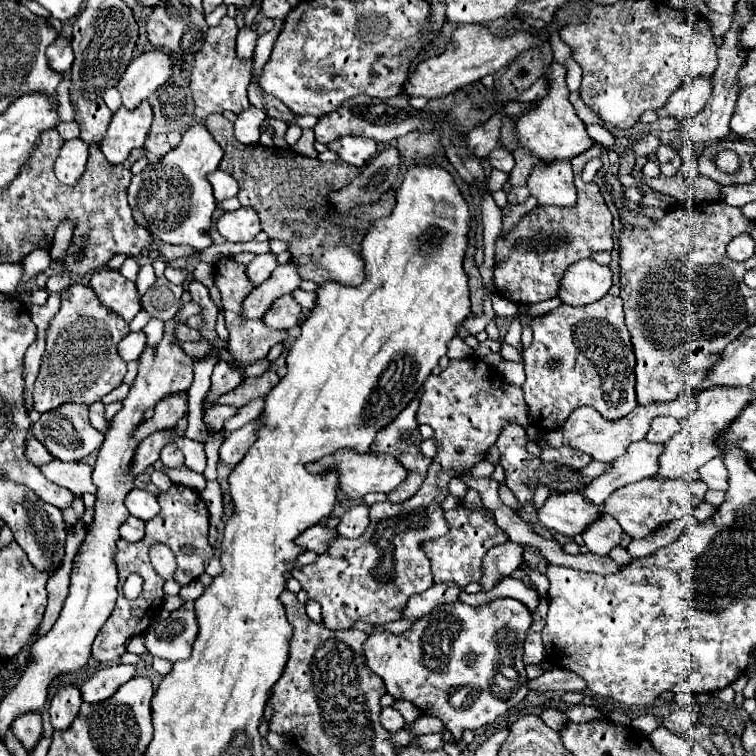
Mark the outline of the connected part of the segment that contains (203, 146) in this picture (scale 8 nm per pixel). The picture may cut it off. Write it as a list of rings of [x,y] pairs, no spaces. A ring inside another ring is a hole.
[[[203,124],[191,126],[183,132],[183,140],[175,150],[159,158],[153,166],[147,166],[141,174],[133,176],[127,194],[135,222],[147,228],[151,236],[163,244],[187,244],[195,250],[209,248],[213,244],[209,236],[211,216],[217,202],[207,174],[219,168],[221,156],[221,146]]]

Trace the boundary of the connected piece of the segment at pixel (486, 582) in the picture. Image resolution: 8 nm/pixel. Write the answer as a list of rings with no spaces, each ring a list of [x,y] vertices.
[[[505,542],[487,552],[483,558],[483,580],[479,580],[483,592],[495,588],[503,578],[511,576],[523,562],[523,546]]]

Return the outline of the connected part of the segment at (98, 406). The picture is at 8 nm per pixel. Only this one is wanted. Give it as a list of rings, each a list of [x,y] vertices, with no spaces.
[[[95,402],[95,404],[89,406],[89,422],[91,422],[91,426],[97,428],[99,432],[105,432],[105,430],[109,428],[109,422],[105,420],[103,412],[105,412],[103,402]]]

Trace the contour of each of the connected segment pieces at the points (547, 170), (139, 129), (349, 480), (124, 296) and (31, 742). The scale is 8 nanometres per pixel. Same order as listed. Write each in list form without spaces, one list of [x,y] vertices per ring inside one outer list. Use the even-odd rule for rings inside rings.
[[[567,160],[551,162],[551,164],[539,164],[533,168],[527,184],[531,196],[537,198],[537,206],[561,206],[561,208],[573,208],[577,204],[577,190],[573,184],[573,170]]]
[[[143,102],[133,112],[129,112],[127,108],[119,108],[113,114],[113,120],[101,142],[101,152],[105,154],[107,162],[119,164],[131,154],[131,150],[143,148],[149,126],[151,126],[149,102]]]
[[[343,450],[337,454],[331,454],[327,458],[321,458],[317,462],[309,462],[307,470],[311,474],[325,474],[325,472],[337,472],[339,474],[339,488],[349,498],[361,498],[369,492],[391,492],[395,490],[405,478],[407,470],[389,454],[359,454],[353,450]]]
[[[109,270],[109,284],[103,278],[91,278],[91,288],[95,290],[101,304],[119,314],[123,320],[131,322],[141,310],[141,298],[135,282],[127,280],[119,272]]]
[[[23,714],[13,722],[13,734],[15,738],[25,746],[25,750],[33,750],[41,738],[43,726],[39,714]]]

